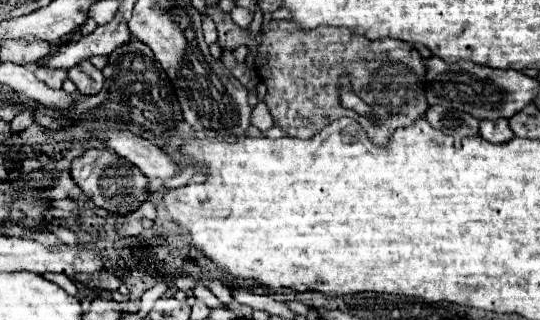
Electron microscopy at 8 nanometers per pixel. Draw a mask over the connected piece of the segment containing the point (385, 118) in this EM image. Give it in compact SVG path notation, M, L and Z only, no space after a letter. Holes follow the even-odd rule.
M269 21L263 27L263 31L259 33L259 51L255 57L255 69L259 71L261 79L267 85L265 103L275 121L275 127L279 127L281 131L289 133L291 137L299 137L299 139L313 137L315 133L319 133L323 129L323 125L327 125L333 119L353 117L365 127L365 131L373 143L385 145L385 141L389 139L389 135L395 129L409 127L419 117L423 117L425 111L429 109L429 103L425 97L427 69L425 69L423 57L419 55L419 51L413 45L409 45L405 41L395 41L395 39L369 41L361 35L353 35L349 29L345 31L345 27L321 25L321 27L315 27L305 33L291 21ZM343 75L351 81L351 89L355 91L355 95L361 97L375 111L377 123L373 119L359 115L341 105L339 81Z

